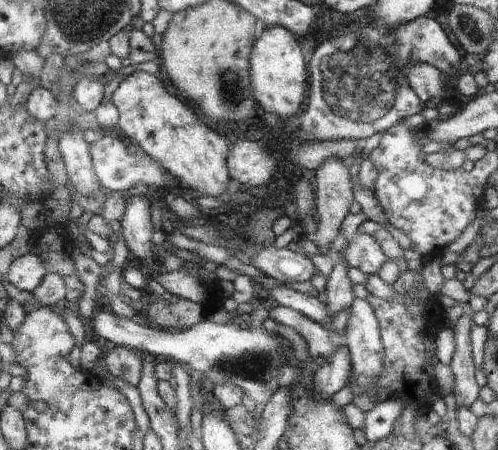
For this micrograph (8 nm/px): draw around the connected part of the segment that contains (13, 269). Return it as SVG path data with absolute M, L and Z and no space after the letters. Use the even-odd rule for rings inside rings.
M28 252L13 262L9 262L7 280L21 291L33 293L43 281L45 268L40 255Z

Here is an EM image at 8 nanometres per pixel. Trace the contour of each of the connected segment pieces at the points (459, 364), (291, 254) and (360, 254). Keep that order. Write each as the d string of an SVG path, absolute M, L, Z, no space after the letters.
M462 314L454 327L456 351L450 363L454 375L453 394L457 409L471 406L480 399L480 388L475 380L475 364L473 364L473 350L471 350L471 320L472 314Z
M256 247L252 265L261 273L283 283L307 282L315 276L317 268L305 253L285 248Z
M356 233L355 237L351 237L348 241L347 248L343 250L343 260L351 267L356 267L363 273L377 275L381 271L381 268L390 260L383 251L380 241L373 236L366 233Z

